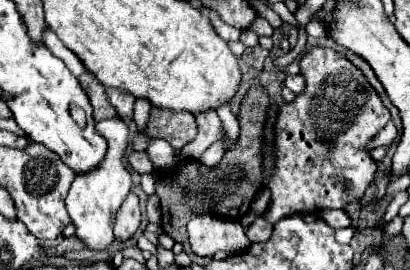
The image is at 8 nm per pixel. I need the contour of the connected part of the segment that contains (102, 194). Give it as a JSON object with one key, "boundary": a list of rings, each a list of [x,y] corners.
{"boundary":[[[120,117],[98,121],[96,131],[108,141],[108,151],[98,167],[76,175],[66,195],[66,207],[72,217],[72,223],[76,225],[76,237],[80,237],[92,249],[106,249],[114,241],[114,233],[112,233],[114,215],[120,203],[124,201],[124,197],[132,189],[132,175],[126,165],[130,135],[128,135],[128,125]]]}

